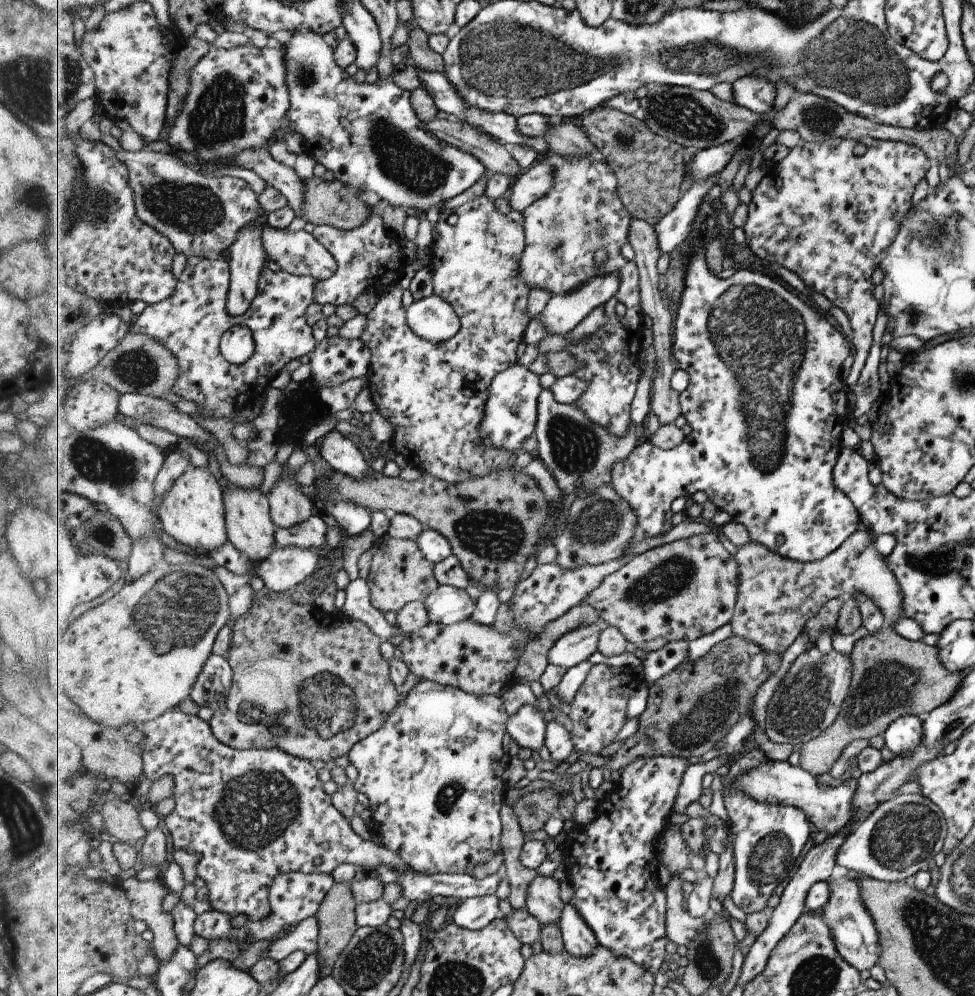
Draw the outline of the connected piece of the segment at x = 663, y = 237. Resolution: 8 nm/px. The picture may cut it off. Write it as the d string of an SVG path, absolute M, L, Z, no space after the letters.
M717 177L693 182L678 206L654 226L663 255L671 256L691 236L697 212L703 204L703 196L709 194L711 186L716 182Z

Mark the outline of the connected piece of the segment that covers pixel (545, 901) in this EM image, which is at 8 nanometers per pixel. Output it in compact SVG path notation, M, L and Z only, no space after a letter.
M537 875L529 885L527 910L543 925L560 921L566 903L561 900L561 875Z

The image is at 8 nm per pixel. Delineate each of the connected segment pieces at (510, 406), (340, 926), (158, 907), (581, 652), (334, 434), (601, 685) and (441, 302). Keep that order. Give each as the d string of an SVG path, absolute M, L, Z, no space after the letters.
M514 364L500 372L490 386L486 415L480 426L480 439L484 447L497 447L523 452L523 442L533 436L538 426L539 397L543 392L541 375L529 370L527 365Z
M335 883L335 886L325 896L321 908L317 911L316 917L320 926L318 957L322 964L321 979L332 974L333 967L340 954L343 954L343 951L355 936L359 927L356 923L357 904L351 883Z
M130 875L123 881L123 887L133 904L134 917L145 921L154 934L151 949L158 954L161 963L168 961L180 945L173 915L163 910L163 899L170 891L156 879L141 882Z
M601 619L564 634L550 648L548 660L557 666L576 667L598 650L601 633L609 624Z
M333 430L324 435L324 441L318 451L326 462L342 473L362 479L374 473L363 460L363 454L357 449L353 438L349 440L343 433Z
M598 662L581 684L579 692L570 704L568 716L572 720L572 736L576 750L580 753L601 754L603 748L613 744L627 722L629 698L643 685L643 680L634 676L633 667L621 667L617 662Z
M437 293L412 303L407 309L407 320L414 333L433 344L451 340L462 327L453 305Z

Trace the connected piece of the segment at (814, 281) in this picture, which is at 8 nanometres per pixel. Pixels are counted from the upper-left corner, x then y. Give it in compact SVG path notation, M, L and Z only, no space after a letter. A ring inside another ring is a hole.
M874 137L840 139L823 143L803 141L802 144L789 150L787 156L782 161L773 164L772 168L751 192L752 200L749 204L747 220L742 226L742 230L745 232L745 242L750 249L761 259L766 260L771 264L778 264L797 274L804 282L805 286L822 294L833 306L836 306L845 313L845 316L849 321L849 326L853 330L851 344L855 347L854 361L847 377L847 386L849 388L852 388L854 380L863 368L868 348L871 346L871 329L873 328L877 311L880 308L880 304L871 296L874 287L873 283L871 283L871 273L873 272L873 268L880 263L883 253L889 248L896 232L899 230L902 220L906 217L908 210L912 207L910 200L913 188L915 188L915 184L917 184L921 178L924 178L925 172L929 170L929 167L929 159L925 156L925 153L918 146L907 144L906 142L875 139ZM858 142L865 145L865 152L863 152L861 156L855 156L855 154L853 154L853 147Z

